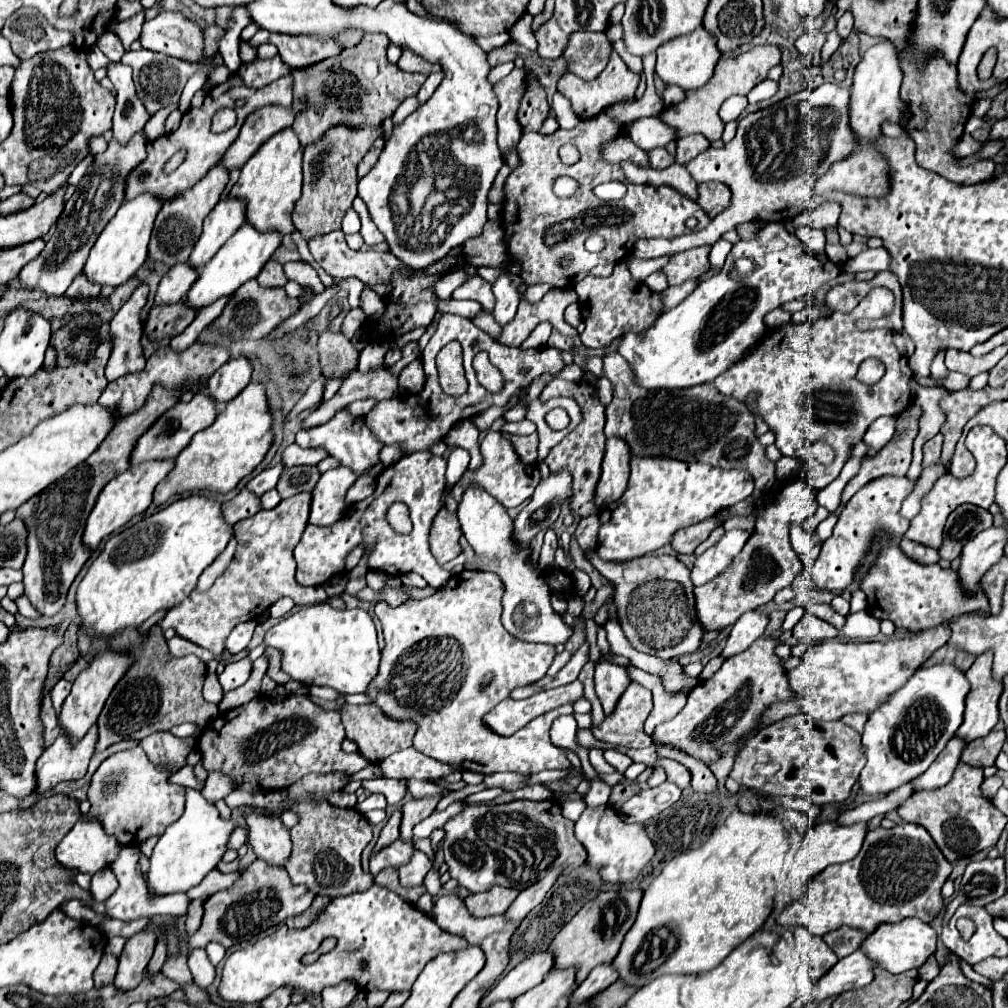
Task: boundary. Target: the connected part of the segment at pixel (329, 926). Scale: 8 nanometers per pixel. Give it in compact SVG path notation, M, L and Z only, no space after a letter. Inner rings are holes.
M371 886L357 894L333 898L333 902L315 920L315 924L311 924L305 930L291 930L285 926L285 923L281 923L260 932L247 942L236 945L235 952L225 960L221 984L219 984L217 992L223 1002L255 1004L281 986L293 986L295 990L319 994L323 988L327 988L331 984L335 986L343 980L355 980L359 984L359 988L365 992L369 992L369 990L385 990L385 992L411 990L413 982L417 980L417 976L421 974L421 970L425 968L425 964L429 960L433 960L437 954L443 954L443 952L457 952L457 950L467 948L467 940L441 930L427 914L419 912L413 904L399 898L389 888ZM327 936L335 936L337 946L331 952L321 954L313 964L303 964L303 956L315 952Z

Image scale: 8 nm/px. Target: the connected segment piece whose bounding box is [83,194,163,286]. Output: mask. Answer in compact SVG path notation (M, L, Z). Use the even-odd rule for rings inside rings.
M141 194L141 196L133 198L131 202L125 200L121 204L117 214L111 218L111 222L105 226L105 230L97 238L95 246L91 248L89 260L87 260L85 268L83 268L83 272L87 274L87 278L91 282L121 286L131 276L135 276L135 272L143 266L143 262L147 258L149 236L153 232L155 216L161 210L161 206L163 206L163 200L153 196L153 194Z

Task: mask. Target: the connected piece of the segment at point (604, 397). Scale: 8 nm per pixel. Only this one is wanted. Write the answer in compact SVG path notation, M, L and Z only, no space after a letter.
M599 378L597 380L597 394L599 394L599 400L607 406L611 402L611 396L613 396L613 388L611 388L611 382L607 378Z

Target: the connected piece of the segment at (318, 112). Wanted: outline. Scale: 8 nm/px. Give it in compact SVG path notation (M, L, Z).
M365 34L357 46L345 48L335 58L327 58L303 70L291 70L291 76L295 78L295 98L305 96L309 104L293 124L303 146L317 142L319 136L337 124L347 124L351 128L381 126L381 122L389 118L405 98L419 92L427 76L409 74L395 64L389 64L385 56L387 44L389 40L385 34Z

